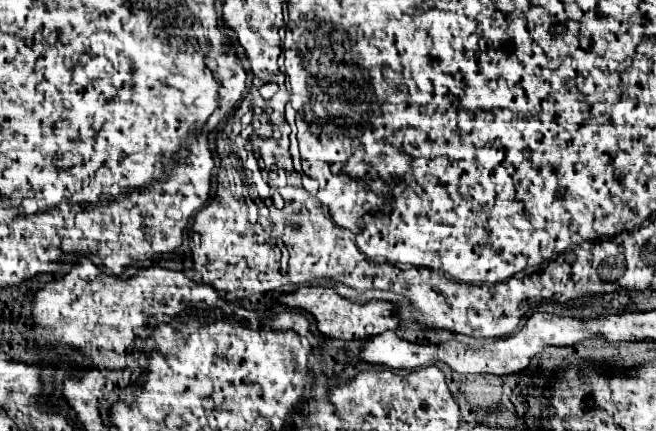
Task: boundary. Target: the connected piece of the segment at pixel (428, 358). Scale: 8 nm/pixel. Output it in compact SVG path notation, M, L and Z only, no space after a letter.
M383 332L363 344L359 358L367 364L381 364L393 370L413 370L437 362L437 350L401 340L395 332Z

